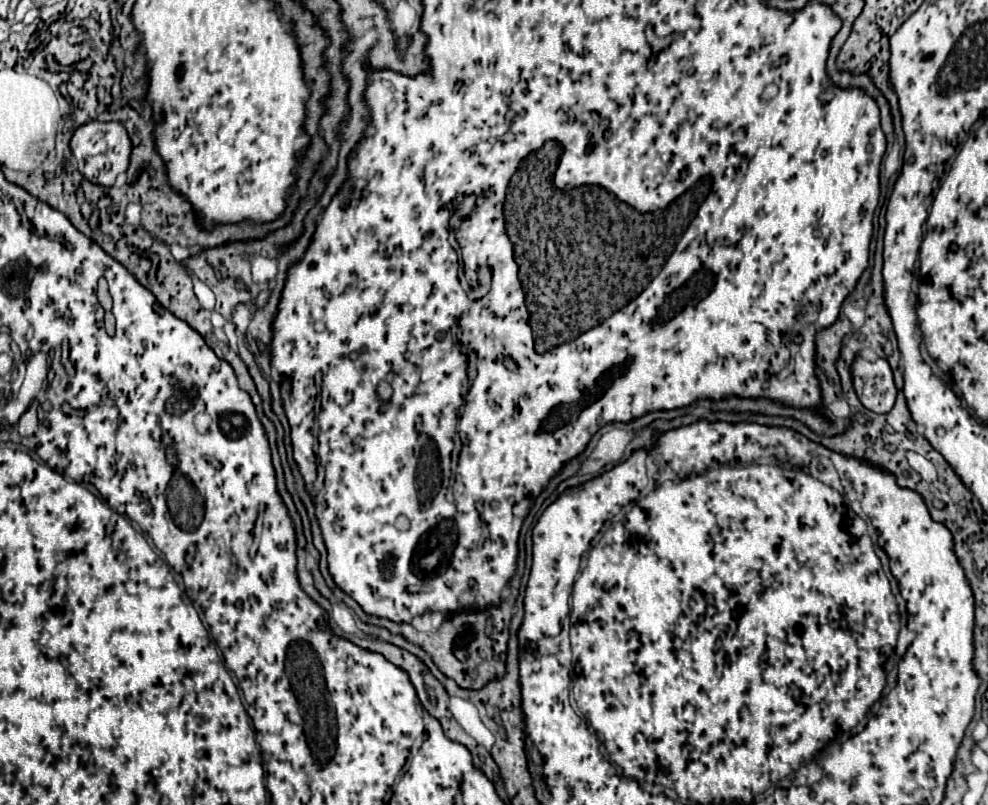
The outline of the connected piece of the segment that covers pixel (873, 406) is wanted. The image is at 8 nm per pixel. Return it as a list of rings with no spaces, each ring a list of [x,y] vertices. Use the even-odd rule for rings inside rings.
[[[857,356],[851,364],[853,388],[861,404],[877,414],[885,414],[893,408],[897,388],[893,382],[893,372],[885,358],[869,362]]]

